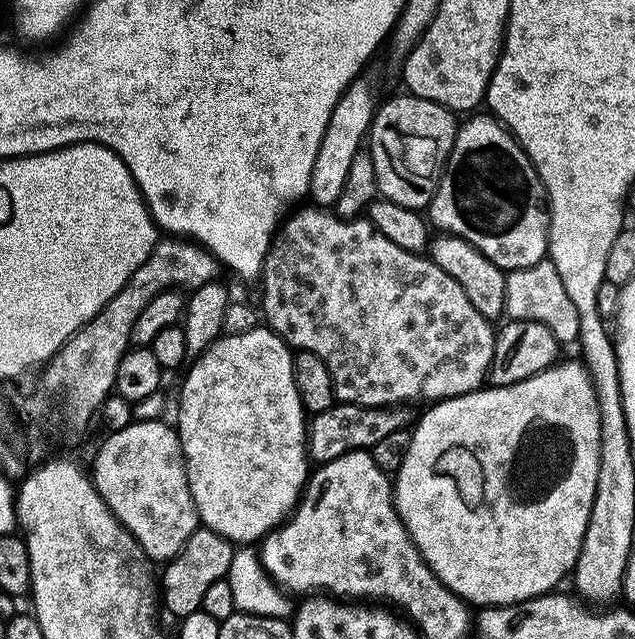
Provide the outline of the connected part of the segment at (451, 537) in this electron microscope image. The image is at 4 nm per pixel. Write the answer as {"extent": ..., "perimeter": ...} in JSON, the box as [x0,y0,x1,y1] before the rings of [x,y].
{"extent":[395,361,602,607],"perimeter":[[[579,361],[566,362],[557,364],[551,370],[542,372],[522,384],[503,388],[481,388],[475,394],[464,394],[461,398],[450,398],[435,403],[429,409],[432,411],[417,424],[416,431],[412,434],[412,443],[408,446],[408,455],[400,466],[400,475],[395,475],[396,511],[400,513],[408,535],[414,540],[414,544],[420,549],[420,555],[436,573],[438,580],[442,580],[446,588],[450,588],[473,607],[517,606],[519,602],[528,602],[531,598],[553,593],[559,587],[556,585],[567,574],[569,577],[575,571],[580,559],[586,528],[590,524],[598,492],[602,424],[599,398],[592,377],[588,375],[587,366]]]}

